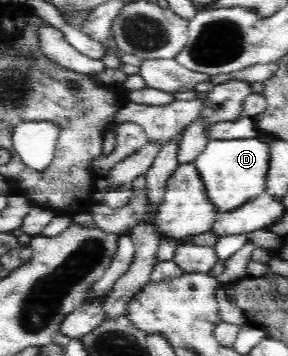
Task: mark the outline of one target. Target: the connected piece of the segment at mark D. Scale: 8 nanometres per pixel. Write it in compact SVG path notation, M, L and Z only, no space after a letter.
M255 138L213 140L207 142L203 152L195 158L201 182L205 185L205 196L217 214L231 212L244 202L266 192L266 174L269 170L269 143Z

